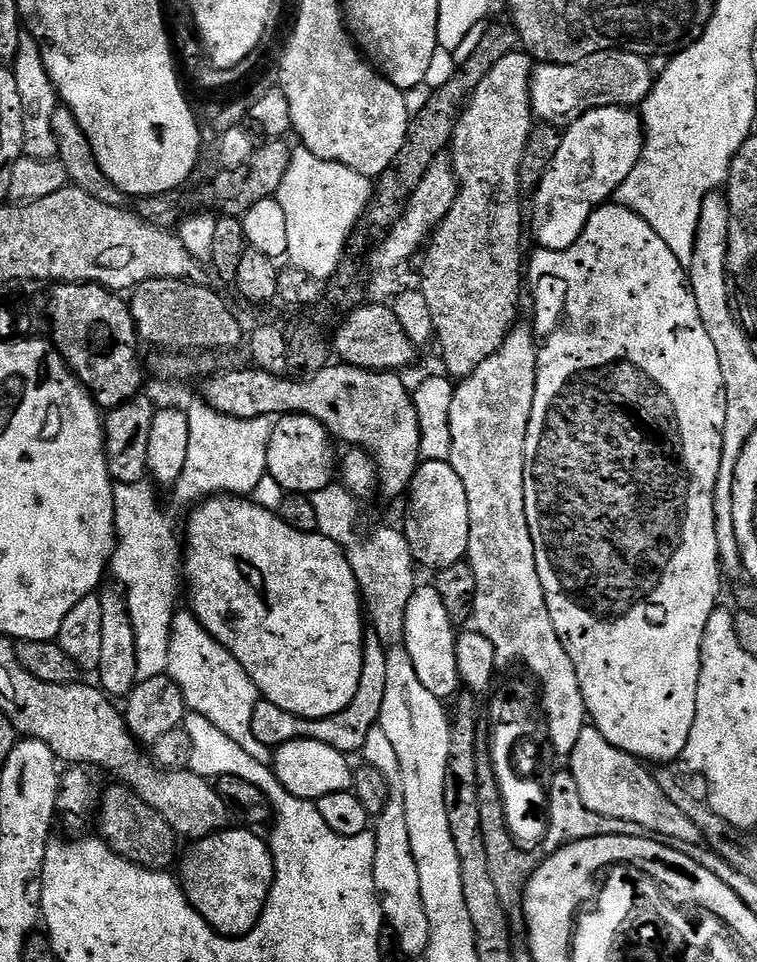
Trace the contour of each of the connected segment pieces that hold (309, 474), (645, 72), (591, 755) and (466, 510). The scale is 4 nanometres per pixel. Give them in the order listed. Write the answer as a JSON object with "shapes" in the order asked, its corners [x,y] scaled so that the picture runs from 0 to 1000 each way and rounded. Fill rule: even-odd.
{"shapes":[[[[375,430],[361,440],[357,464],[351,468],[353,494],[373,505],[376,512],[400,511],[411,514],[440,502],[446,491],[446,469],[439,453],[420,439],[408,432]]],[[[806,52],[795,56],[779,56],[769,64],[757,67],[713,67],[703,76],[703,119],[709,126],[731,131],[749,131],[786,112],[834,112],[849,109],[861,96],[864,74],[855,61],[836,54]]],[[[774,755],[769,759],[764,772],[758,774],[753,793],[764,825],[768,826],[775,842],[801,847],[802,850],[838,854],[839,858],[851,859],[856,867],[865,867],[882,875],[926,876],[922,860],[880,830],[869,817],[867,807],[856,804],[851,799],[855,797],[839,786],[816,780],[816,775],[806,775],[806,771],[795,767],[786,755]]],[[[560,478],[547,493],[544,506],[536,512],[539,520],[539,537],[531,544],[534,557],[542,563],[542,572],[551,587],[556,591],[580,593],[589,588],[600,588],[618,577],[621,563],[621,526],[616,522],[616,505],[610,505],[610,497],[600,493],[600,484],[589,478]]]]}

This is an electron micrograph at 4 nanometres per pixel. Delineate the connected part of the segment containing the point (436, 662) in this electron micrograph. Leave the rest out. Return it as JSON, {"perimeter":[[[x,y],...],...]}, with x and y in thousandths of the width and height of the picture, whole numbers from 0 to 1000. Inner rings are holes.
{"perimeter":[[[552,609],[542,622],[542,630],[536,630],[536,655],[531,673],[542,680],[557,713],[563,713],[573,726],[588,730],[596,729],[610,715],[602,683],[604,660],[604,654],[594,647],[594,638],[589,638],[589,630],[576,610]]]}

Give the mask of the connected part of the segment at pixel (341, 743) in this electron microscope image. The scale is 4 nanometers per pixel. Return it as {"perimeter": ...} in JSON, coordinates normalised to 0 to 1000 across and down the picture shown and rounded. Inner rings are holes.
{"perimeter":[[[490,655],[482,656],[478,705],[473,709],[473,721],[468,721],[468,726],[462,730],[462,734],[457,734],[457,738],[431,746],[406,748],[383,742],[367,734],[362,734],[362,730],[346,726],[336,734],[336,746],[330,746],[336,767],[341,767],[341,771],[346,771],[353,778],[361,780],[384,769],[419,769],[431,775],[441,775],[441,780],[456,784],[474,783],[481,777],[483,766],[489,764],[489,759],[502,752],[505,730],[510,730],[511,683],[513,674],[502,666],[499,659]]]}

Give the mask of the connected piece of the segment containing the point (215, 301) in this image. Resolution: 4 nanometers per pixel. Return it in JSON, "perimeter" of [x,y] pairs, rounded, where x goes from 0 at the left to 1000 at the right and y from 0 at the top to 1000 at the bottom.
{"perimeter":[[[203,289],[202,291],[194,291],[182,296],[181,299],[173,300],[172,304],[172,319],[174,322],[174,330],[180,336],[180,346],[185,348],[186,354],[192,359],[202,358],[206,362],[217,362],[211,364],[221,364],[227,368],[254,368],[260,364],[275,364],[269,362],[312,362],[317,357],[320,359],[325,353],[325,342],[322,343],[321,339],[317,338],[317,333],[310,328],[309,325],[301,321],[301,316],[289,308],[288,305],[280,300],[280,297],[271,297],[267,295],[256,295],[252,291],[231,291],[230,289]]]}

